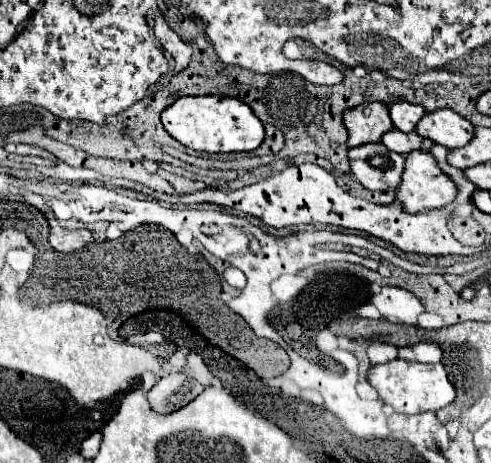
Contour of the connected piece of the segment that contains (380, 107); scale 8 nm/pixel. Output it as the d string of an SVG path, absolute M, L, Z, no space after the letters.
M382 102L360 104L344 114L344 124L348 128L348 146L362 146L370 142L380 142L386 132L390 132L392 120L388 106Z

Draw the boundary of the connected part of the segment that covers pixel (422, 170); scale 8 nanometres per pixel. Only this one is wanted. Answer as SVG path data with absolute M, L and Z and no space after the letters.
M416 150L412 154L406 154L406 168L404 168L404 174L402 174L402 184L396 190L398 202L402 202L406 212L420 214L420 212L442 208L442 206L454 202L456 194L458 194L458 186L452 182L450 176L446 176L438 168L438 162L436 162L436 158L430 152Z

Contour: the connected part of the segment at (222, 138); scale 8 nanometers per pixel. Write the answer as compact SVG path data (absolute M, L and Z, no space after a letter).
M184 96L162 112L166 132L196 152L250 152L264 142L264 126L252 108L238 98Z

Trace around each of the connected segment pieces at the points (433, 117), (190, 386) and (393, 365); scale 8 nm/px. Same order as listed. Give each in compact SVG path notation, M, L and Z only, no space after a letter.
M454 110L428 112L416 126L422 138L430 138L436 144L448 146L450 150L466 146L474 138L474 126Z
M168 374L160 378L154 388L148 392L148 402L156 412L174 412L196 396L200 396L204 386L186 374Z
M396 358L386 364L370 368L368 382L378 390L384 404L392 406L400 414L436 412L440 408L446 408L456 396L442 364L418 364L418 362L406 362Z

